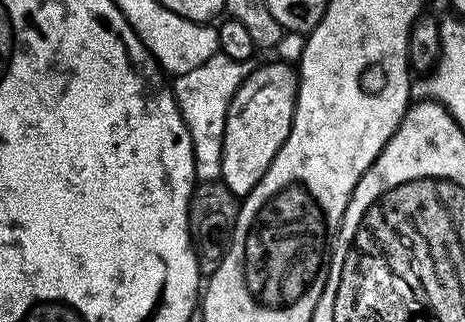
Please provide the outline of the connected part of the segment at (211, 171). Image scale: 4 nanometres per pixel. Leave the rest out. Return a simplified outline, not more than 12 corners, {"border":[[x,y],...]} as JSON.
{"border":[[219,54],[172,81],[198,181],[220,177],[227,106],[255,68]]}

